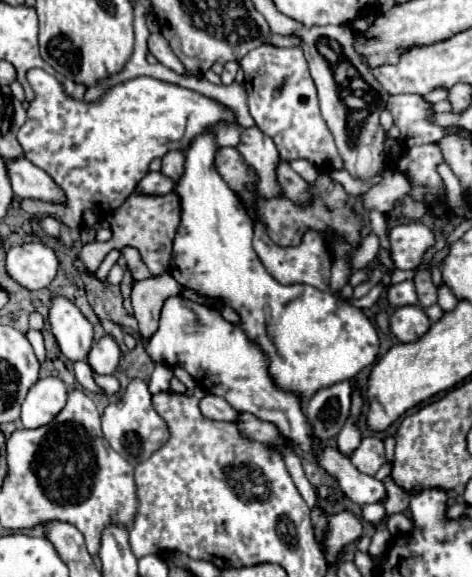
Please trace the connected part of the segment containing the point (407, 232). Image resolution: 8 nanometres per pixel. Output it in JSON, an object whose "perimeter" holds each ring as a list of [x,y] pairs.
{"perimeter":[[[421,222],[397,224],[387,236],[391,244],[391,260],[395,268],[401,270],[413,270],[421,262],[425,250],[435,242],[433,230]]]}

